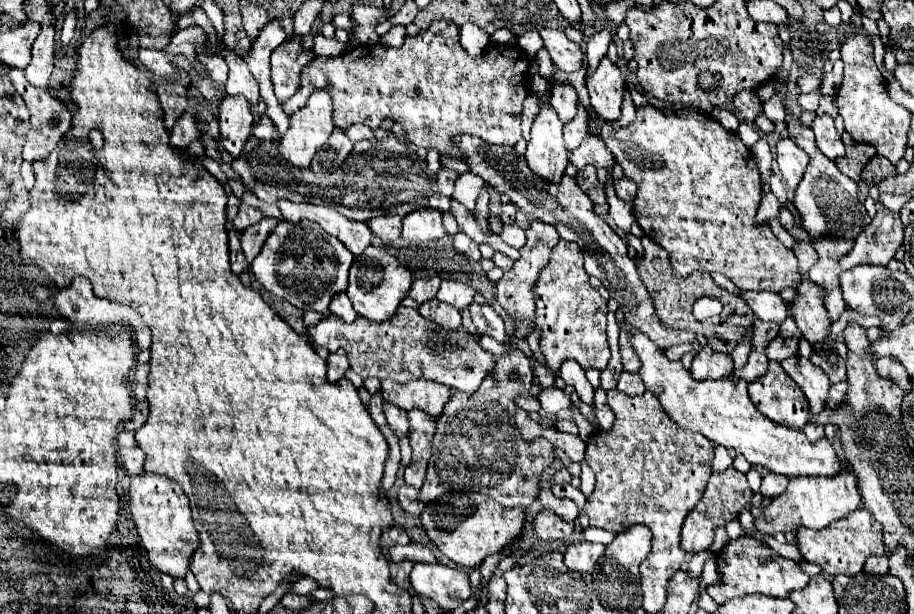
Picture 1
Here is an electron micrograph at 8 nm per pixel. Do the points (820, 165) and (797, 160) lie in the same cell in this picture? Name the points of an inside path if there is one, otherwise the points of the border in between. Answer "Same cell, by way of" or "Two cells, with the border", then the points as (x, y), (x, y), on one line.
Two cells, with the border (786, 133), (810, 158), (809, 165), (803, 174), (803, 179), (795, 191)

